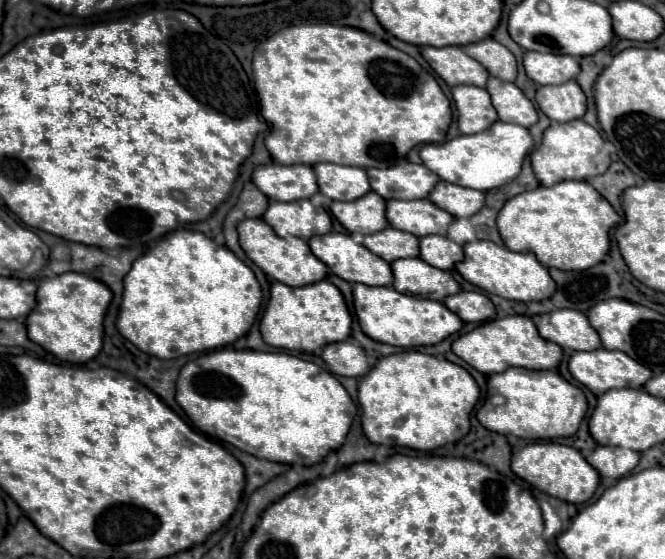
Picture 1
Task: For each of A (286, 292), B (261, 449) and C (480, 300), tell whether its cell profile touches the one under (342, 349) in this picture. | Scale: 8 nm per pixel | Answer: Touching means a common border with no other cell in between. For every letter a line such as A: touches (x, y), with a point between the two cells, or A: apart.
A: touches (333, 342)
B: touches (332, 373)
C: apart

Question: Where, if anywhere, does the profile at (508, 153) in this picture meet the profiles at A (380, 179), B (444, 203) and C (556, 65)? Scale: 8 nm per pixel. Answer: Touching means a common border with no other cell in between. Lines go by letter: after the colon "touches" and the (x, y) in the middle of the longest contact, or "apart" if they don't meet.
A: touches (431, 170)
B: touches (464, 186)
C: apart

